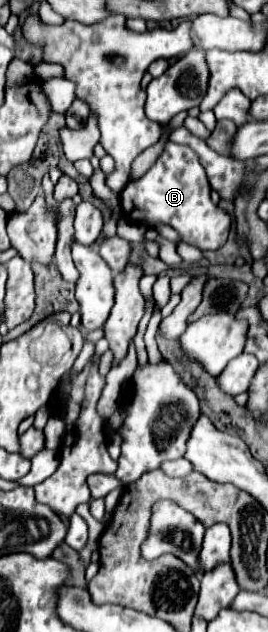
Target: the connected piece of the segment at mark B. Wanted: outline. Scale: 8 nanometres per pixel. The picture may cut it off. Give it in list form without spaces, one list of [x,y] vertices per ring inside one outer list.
[[[167,141],[149,171],[141,179],[133,179],[125,185],[119,193],[119,203],[127,221],[145,227],[155,227],[157,223],[171,225],[181,233],[185,243],[209,251],[225,245],[231,227],[231,217],[211,203],[209,193],[211,187],[199,155],[187,145]]]

